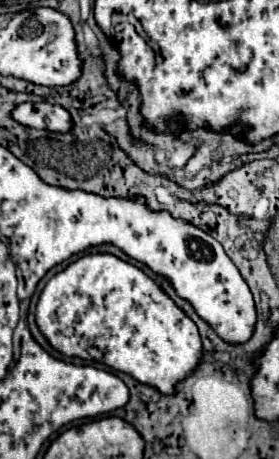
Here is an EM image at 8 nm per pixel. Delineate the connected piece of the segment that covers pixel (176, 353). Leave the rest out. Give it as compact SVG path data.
M88 253L56 273L38 299L36 323L56 351L110 365L132 375L138 383L158 389L162 395L176 395L176 385L194 373L202 359L202 339L194 321L142 269L112 253Z

